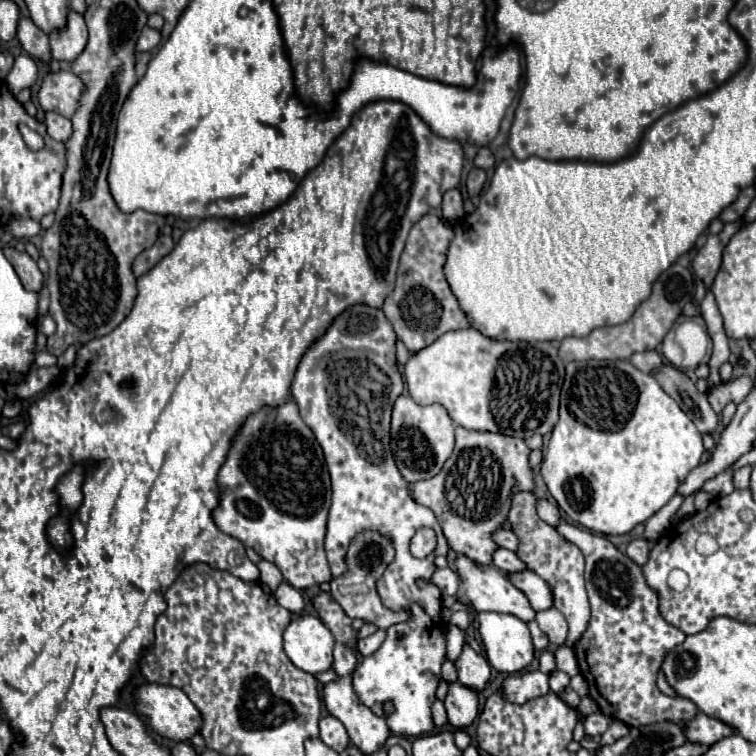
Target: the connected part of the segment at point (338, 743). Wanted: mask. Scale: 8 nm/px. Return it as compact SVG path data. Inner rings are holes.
M327 715L319 721L319 737L325 745L335 749L337 753L341 753L349 745L349 735L347 735L343 723L339 719L335 719L333 715Z

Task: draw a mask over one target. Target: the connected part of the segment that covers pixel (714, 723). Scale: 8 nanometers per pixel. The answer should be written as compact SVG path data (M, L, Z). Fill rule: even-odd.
M697 713L691 721L687 721L683 731L687 735L687 741L701 743L701 745L713 745L733 733L733 729L729 725L725 725L719 719L707 717L703 713Z

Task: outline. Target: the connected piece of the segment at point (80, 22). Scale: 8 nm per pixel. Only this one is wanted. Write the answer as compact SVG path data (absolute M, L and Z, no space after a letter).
M71 11L67 27L63 31L53 31L49 35L49 41L55 61L69 61L69 63L75 61L83 53L83 47L87 45L85 19L79 13Z

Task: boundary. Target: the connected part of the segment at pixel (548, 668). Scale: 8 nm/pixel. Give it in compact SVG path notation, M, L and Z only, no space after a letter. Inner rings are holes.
M543 651L543 653L539 655L539 669L541 669L543 673L555 671L555 657L553 657L551 651Z

